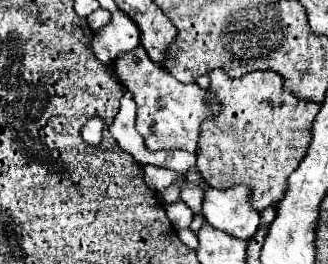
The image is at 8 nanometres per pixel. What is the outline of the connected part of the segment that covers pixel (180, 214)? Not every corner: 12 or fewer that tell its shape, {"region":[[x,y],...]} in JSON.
{"region":[[183,201],[167,205],[167,217],[177,229],[189,227],[191,209]]}

